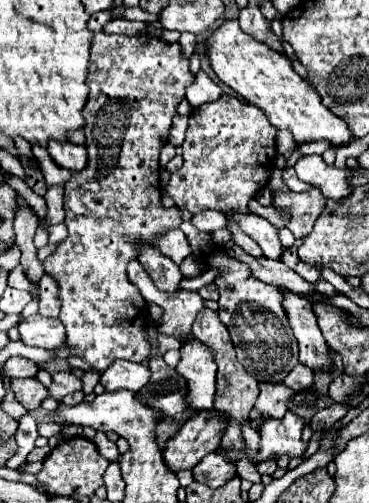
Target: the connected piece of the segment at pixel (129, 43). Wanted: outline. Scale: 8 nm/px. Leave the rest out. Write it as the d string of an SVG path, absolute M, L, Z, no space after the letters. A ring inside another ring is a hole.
M94 33L90 45L90 65L88 65L88 103L84 107L86 119L86 149L88 165L84 171L74 173L64 185L66 189L66 225L68 237L58 243L56 251L48 255L42 265L58 283L60 301L60 321L66 327L68 341L66 347L70 355L84 359L92 371L82 375L84 393L92 393L102 371L110 367L116 359L128 359L142 363L150 357L152 345L146 339L144 329L148 327L148 305L136 285L126 277L126 265L136 257L136 241L152 243L158 233L180 227L180 213L164 211L160 201L160 163L158 155L162 145L168 141L168 131L174 115L178 115L178 105L184 99L186 87L194 81L194 73L188 69L190 59L182 53L180 43L166 43L154 35L116 35L116 33ZM68 201L78 201L84 209L70 209Z

